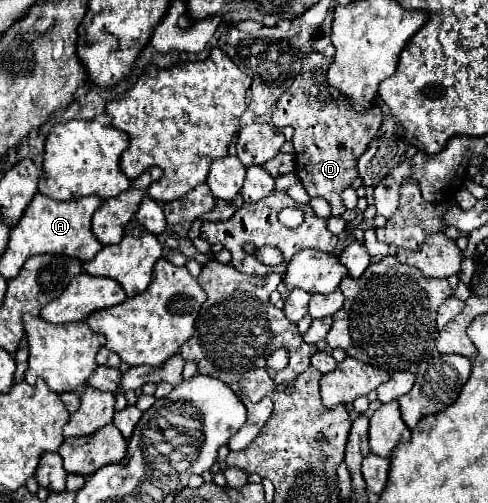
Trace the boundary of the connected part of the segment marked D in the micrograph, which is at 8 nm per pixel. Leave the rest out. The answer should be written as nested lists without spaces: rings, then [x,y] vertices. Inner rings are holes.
[[[309,53],[303,57],[301,73],[295,77],[287,93],[277,99],[271,123],[279,129],[285,125],[295,129],[295,173],[299,181],[309,197],[325,199],[331,205],[331,215],[341,217],[345,211],[341,191],[357,177],[355,161],[359,159],[359,153],[363,153],[363,149],[367,149],[367,145],[375,139],[383,117],[379,107],[371,109],[367,115],[351,113],[347,109],[347,101],[343,101],[335,89],[327,87],[325,69],[315,69],[317,61],[323,61],[323,53]]]

